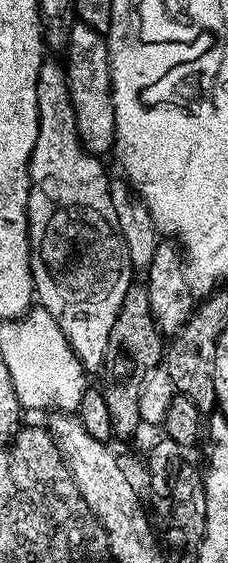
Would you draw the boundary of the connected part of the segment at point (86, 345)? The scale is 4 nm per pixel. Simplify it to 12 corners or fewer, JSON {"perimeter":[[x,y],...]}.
{"perimeter":[[44,59],[27,239],[88,373],[133,283],[111,180]]}

